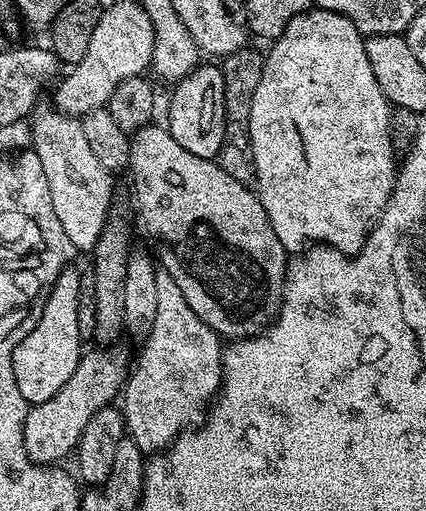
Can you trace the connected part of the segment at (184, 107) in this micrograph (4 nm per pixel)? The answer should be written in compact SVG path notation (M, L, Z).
M211 61L200 62L185 78L174 84L171 104L167 107L165 126L184 149L196 157L215 159L225 137L225 81L222 66Z

